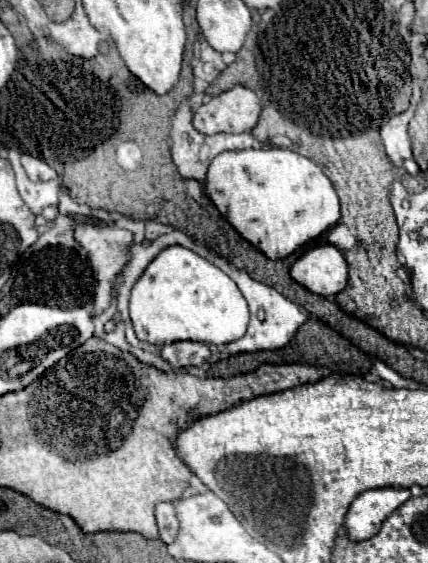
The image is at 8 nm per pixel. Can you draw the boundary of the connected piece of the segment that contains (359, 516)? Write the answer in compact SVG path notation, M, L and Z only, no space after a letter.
M372 489L360 493L346 513L344 535L350 541L372 539L386 517L410 497L408 489Z

